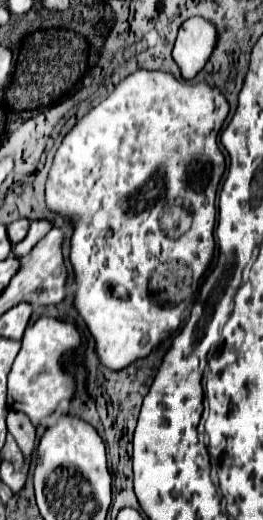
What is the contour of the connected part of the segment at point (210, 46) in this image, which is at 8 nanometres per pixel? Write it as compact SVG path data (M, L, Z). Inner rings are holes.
M201 16L185 20L179 28L173 48L173 60L177 62L181 76L185 80L193 80L205 68L215 46L217 28L213 22Z

